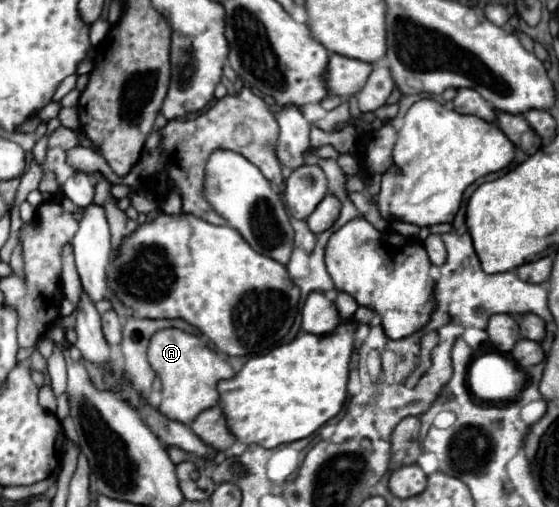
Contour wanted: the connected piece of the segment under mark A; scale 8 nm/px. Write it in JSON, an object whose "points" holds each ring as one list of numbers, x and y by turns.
{"points":[[163,329,151,337,149,343,149,363,159,375,163,383,163,401,159,411,183,425,191,425,191,421,203,413,203,409,211,409,211,405,219,405,217,383,235,377,235,369,215,351,211,351,199,337,179,331,179,329]]}

